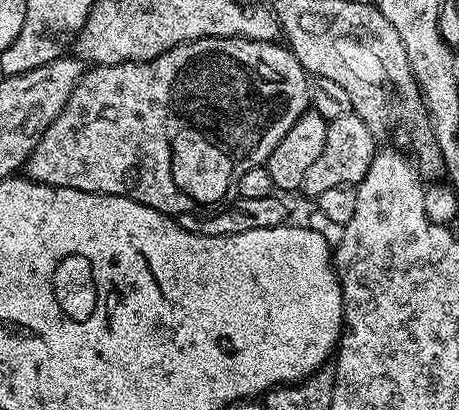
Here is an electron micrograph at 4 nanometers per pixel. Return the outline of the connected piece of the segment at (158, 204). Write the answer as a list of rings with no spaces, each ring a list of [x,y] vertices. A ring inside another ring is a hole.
[[[205,36],[187,44],[177,44],[172,50],[144,62],[124,62],[91,67],[72,90],[56,122],[48,126],[36,150],[32,150],[32,154],[24,165],[24,172],[37,184],[71,188],[81,192],[95,192],[101,196],[127,196],[132,198],[132,202],[140,202],[166,216],[180,218],[186,212],[198,214],[203,210],[225,205],[237,193],[240,177],[252,166],[265,164],[268,154],[276,150],[276,142],[280,142],[280,138],[284,138],[284,134],[292,130],[292,122],[296,122],[296,118],[303,116],[310,103],[311,89],[308,87],[308,74],[300,66],[296,54],[292,54],[285,43],[249,40],[243,36]]]

